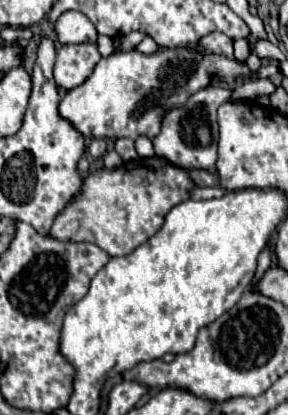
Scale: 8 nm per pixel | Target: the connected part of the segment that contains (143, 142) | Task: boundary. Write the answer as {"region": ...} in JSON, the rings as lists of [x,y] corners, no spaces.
{"region":[[[138,137],[134,141],[134,145],[136,145],[136,151],[138,151],[140,157],[154,157],[156,155],[154,147],[152,147],[152,141],[148,137]]]}

